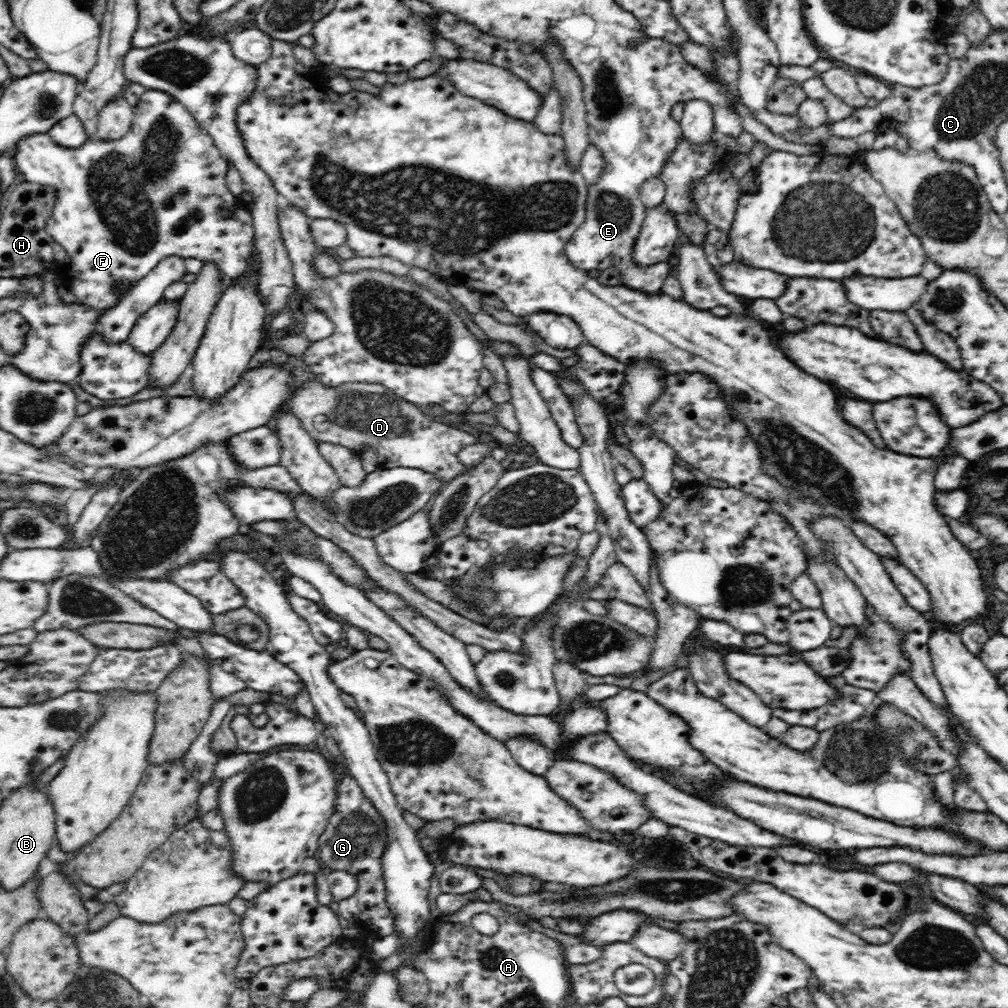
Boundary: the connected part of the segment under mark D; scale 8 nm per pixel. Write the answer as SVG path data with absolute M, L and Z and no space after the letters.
M312 378L292 392L288 404L317 444L338 444L359 455L364 448L372 448L378 454L379 467L418 468L434 473L446 484L467 472L468 468L458 461L458 452L479 439L473 430L452 428L446 421L434 419L426 409L406 402L380 384L346 382L337 388L328 388Z

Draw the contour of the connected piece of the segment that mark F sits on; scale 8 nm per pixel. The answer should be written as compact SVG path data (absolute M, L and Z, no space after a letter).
M147 89L144 91L139 102L134 106L134 112L135 116L131 129L122 138L116 140L90 138L82 146L64 148L56 144L49 133L31 134L19 140L19 144L12 154L15 166L18 166L18 170L24 174L26 181L56 187L56 204L53 208L53 216L47 221L45 229L48 234L54 237L54 242L58 242L66 250L67 260L60 270L60 278L69 285L79 303L94 307L98 311L102 311L102 314L124 298L124 294L119 294L119 283L126 283L126 285L130 283L130 288L132 288L167 256L176 255L183 259L199 258L205 262L213 262L223 276L233 279L244 276L244 274L250 274L250 262L258 257L255 250L255 231L253 230L251 214L250 212L243 212L241 200L232 194L228 188L225 179L228 160L222 156L222 152L217 148L212 137L201 128L198 121L184 105L181 105L172 95L164 93L162 90Z

